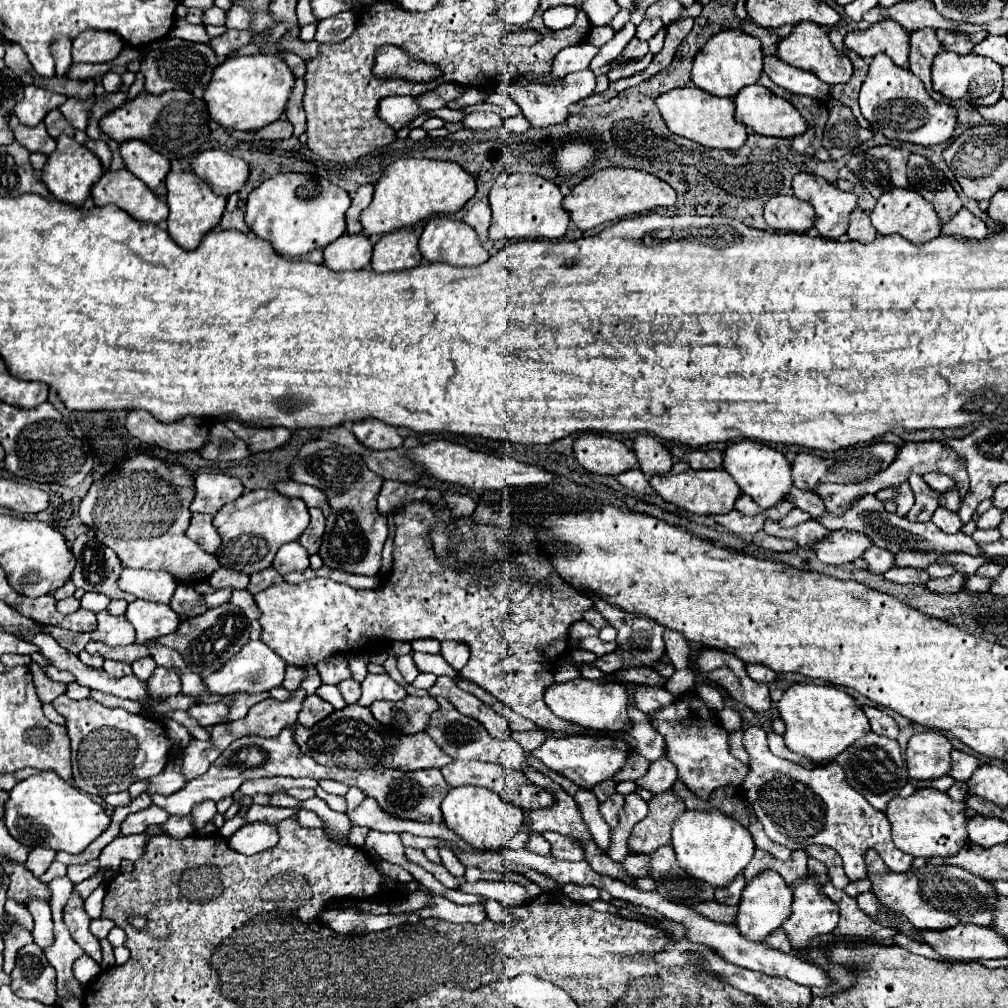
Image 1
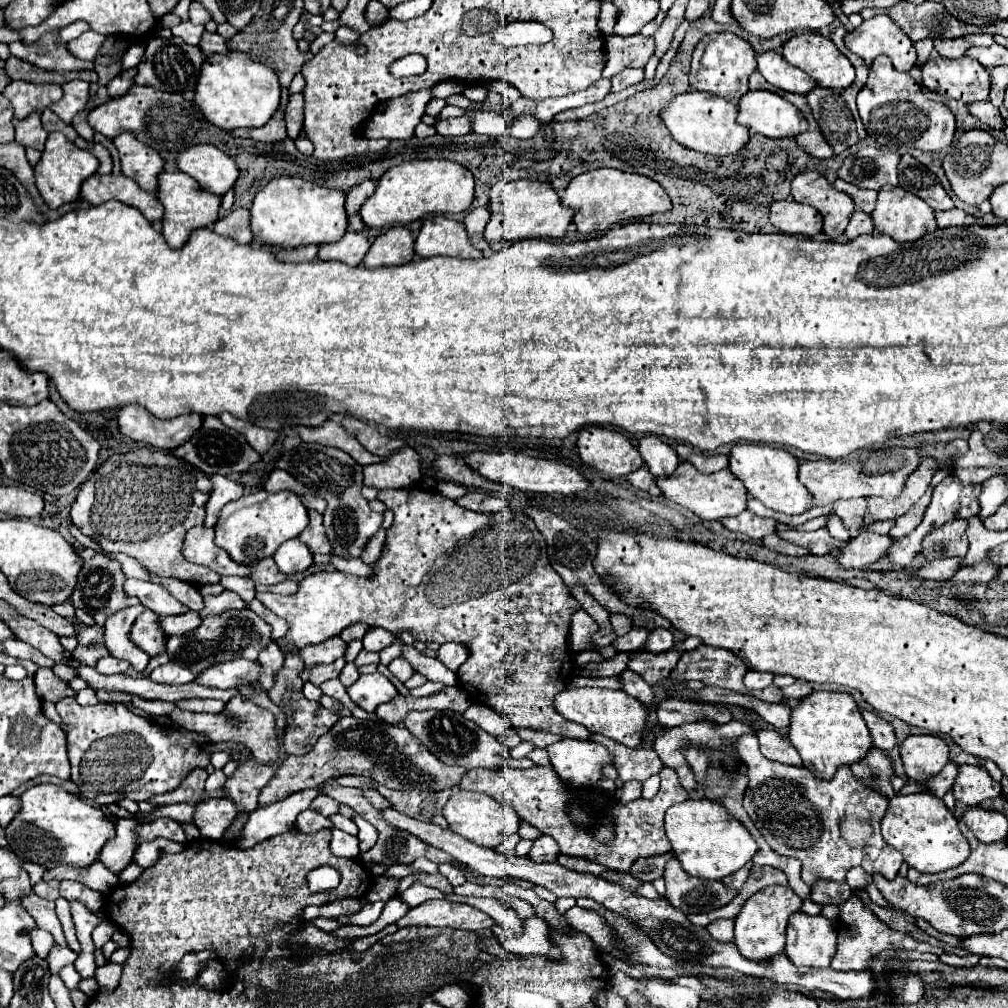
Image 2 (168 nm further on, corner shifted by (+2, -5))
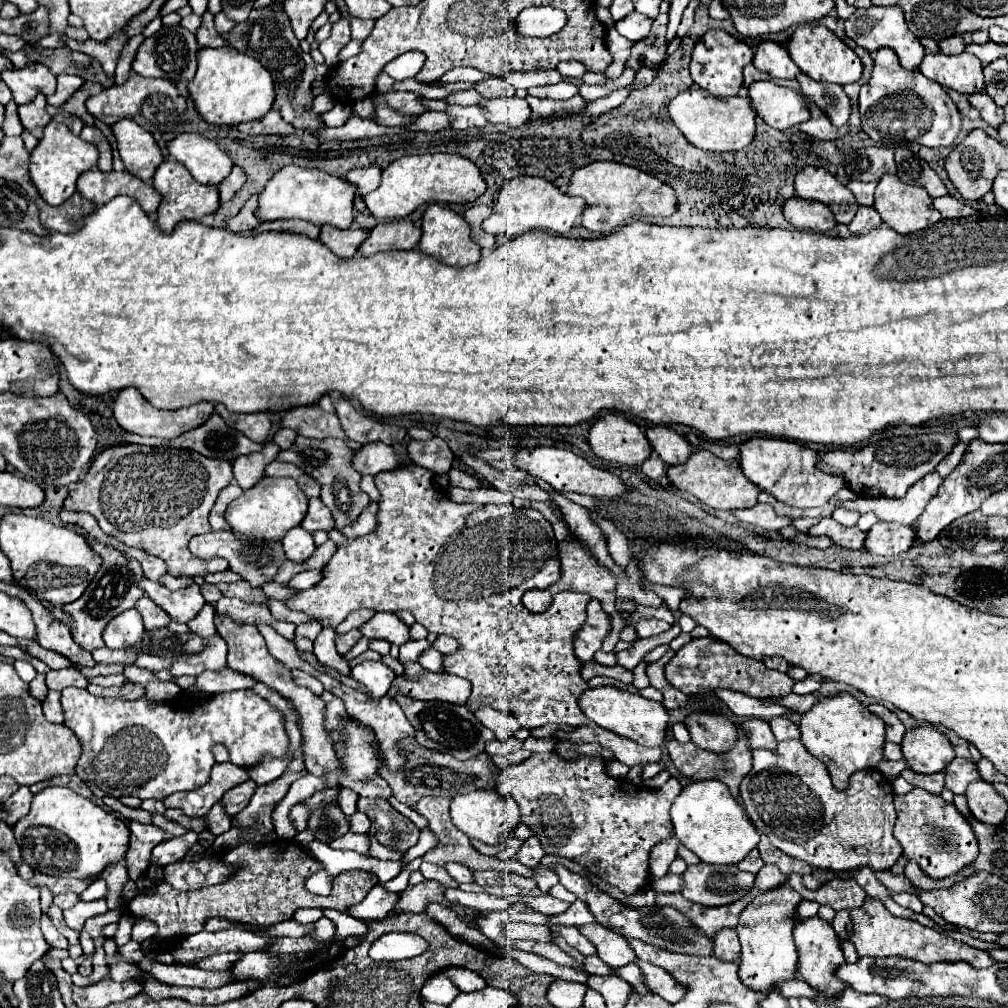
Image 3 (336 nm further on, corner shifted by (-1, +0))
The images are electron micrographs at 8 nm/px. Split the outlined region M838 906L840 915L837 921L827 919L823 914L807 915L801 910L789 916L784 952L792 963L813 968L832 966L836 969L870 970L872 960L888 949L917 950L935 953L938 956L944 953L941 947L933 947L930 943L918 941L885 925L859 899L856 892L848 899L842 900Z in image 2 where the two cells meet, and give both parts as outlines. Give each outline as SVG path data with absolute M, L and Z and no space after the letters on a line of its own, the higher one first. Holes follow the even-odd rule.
M853 893L846 900L842 900L839 906L840 915L838 922L837 947L835 956L830 961L830 966L836 969L848 970L870 970L872 960L880 956L880 953L890 949L917 950L920 952L931 952L940 956L944 953L941 947L933 947L930 943L924 943L914 939L912 936L892 929L879 920L877 916L859 899L858 893Z
M797 911L789 916L786 930L785 956L797 966L826 968L835 956L837 947L838 922L827 919L823 914L807 915Z

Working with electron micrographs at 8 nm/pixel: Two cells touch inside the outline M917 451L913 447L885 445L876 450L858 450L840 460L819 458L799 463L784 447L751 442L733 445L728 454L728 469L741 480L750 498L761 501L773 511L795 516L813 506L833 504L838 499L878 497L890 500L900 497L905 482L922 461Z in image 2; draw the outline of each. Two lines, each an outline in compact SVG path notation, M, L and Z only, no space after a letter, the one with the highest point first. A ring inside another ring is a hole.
M756 443L734 444L728 454L728 469L733 473L741 484L747 489L750 498L755 498L765 507L786 513L786 515L799 515L813 505L811 494L808 489L799 481L798 466L799 461L784 447L767 446Z
M883 446L875 449L858 450L840 460L825 460L799 463L798 478L808 489L814 506L824 506L838 499L883 498L885 500L900 497L905 482L916 471L922 458L917 448Z

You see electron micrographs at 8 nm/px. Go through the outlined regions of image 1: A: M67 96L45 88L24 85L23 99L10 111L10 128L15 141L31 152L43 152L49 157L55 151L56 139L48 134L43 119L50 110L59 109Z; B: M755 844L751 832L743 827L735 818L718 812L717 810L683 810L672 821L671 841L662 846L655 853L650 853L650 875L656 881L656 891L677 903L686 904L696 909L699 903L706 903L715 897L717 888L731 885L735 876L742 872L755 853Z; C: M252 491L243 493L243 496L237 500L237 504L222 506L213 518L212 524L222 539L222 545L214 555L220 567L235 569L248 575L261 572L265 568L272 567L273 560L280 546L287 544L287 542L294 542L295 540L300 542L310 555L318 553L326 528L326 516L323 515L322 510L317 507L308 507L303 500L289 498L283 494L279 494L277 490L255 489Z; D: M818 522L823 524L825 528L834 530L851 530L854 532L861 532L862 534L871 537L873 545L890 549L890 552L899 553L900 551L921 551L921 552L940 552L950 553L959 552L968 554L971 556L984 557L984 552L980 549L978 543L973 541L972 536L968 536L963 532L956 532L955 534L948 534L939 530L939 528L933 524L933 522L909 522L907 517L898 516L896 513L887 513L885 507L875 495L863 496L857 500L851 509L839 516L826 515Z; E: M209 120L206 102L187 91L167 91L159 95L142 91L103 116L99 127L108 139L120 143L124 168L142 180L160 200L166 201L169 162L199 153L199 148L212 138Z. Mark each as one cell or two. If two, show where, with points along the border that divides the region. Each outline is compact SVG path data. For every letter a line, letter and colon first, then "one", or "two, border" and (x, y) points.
A: two, border (11, 114), (26, 125), (35, 125), (42, 121)
B: two, border (671, 843), (678, 865), (690, 875), (711, 883), (716, 888)
C: two, border (308, 507), (309, 523), (298, 537), (298, 541)
D: one
E: two, border (120, 143), (125, 139), (142, 139), (169, 161)

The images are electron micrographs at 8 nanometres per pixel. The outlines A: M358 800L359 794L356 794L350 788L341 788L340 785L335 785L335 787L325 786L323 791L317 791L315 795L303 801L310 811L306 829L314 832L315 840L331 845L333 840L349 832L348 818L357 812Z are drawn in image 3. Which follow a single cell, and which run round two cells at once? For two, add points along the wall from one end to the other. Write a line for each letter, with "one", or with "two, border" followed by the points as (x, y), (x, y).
A: two, border (341, 788), (336, 803), (348, 817)

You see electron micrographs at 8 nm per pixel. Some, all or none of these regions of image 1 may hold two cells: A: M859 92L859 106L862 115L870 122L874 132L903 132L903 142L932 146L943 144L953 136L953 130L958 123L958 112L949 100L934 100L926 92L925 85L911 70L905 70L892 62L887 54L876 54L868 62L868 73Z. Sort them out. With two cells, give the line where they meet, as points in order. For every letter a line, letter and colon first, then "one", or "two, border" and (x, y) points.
A: one

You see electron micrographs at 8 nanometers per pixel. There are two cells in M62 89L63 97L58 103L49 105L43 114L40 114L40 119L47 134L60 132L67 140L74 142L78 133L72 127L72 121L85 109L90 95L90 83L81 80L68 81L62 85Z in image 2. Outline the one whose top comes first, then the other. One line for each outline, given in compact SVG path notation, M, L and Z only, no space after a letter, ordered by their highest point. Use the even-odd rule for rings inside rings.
M81 80L68 81L62 85L62 89L63 97L48 108L65 123L72 124L74 117L85 109L89 100L90 83Z
M46 108L43 111L43 114L40 114L40 119L42 120L43 130L45 130L47 134L54 132L63 133L70 142L74 142L78 136L78 133L75 131L75 128L72 127L72 124L65 123L65 121L61 120L49 108Z

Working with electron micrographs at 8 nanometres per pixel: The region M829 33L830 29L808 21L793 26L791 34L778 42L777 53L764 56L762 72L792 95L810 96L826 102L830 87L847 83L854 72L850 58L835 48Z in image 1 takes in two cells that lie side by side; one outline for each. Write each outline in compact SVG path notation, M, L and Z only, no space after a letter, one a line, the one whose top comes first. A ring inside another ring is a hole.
M805 21L793 26L791 34L778 42L776 55L786 64L791 64L795 68L808 70L815 74L819 80L825 82L830 87L834 84L847 83L854 72L853 63L850 58L835 48L829 38L830 29L819 26L812 22Z
M776 54L764 56L763 71L780 88L792 95L804 95L826 102L830 95L830 86L819 80L815 74L808 70L795 68Z

